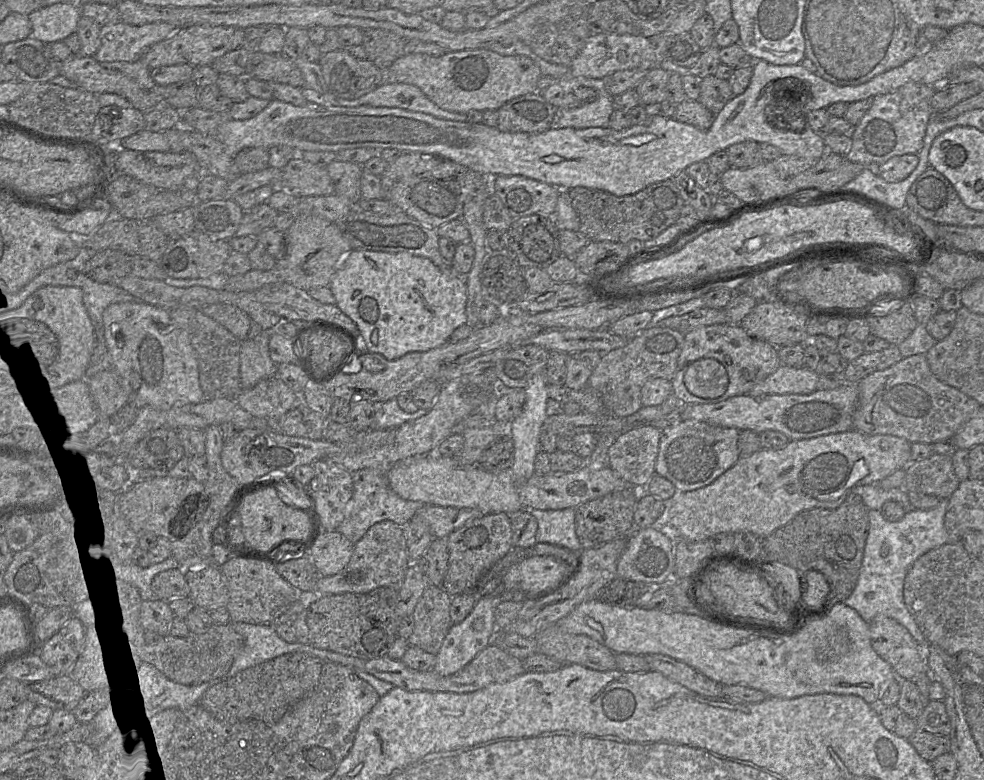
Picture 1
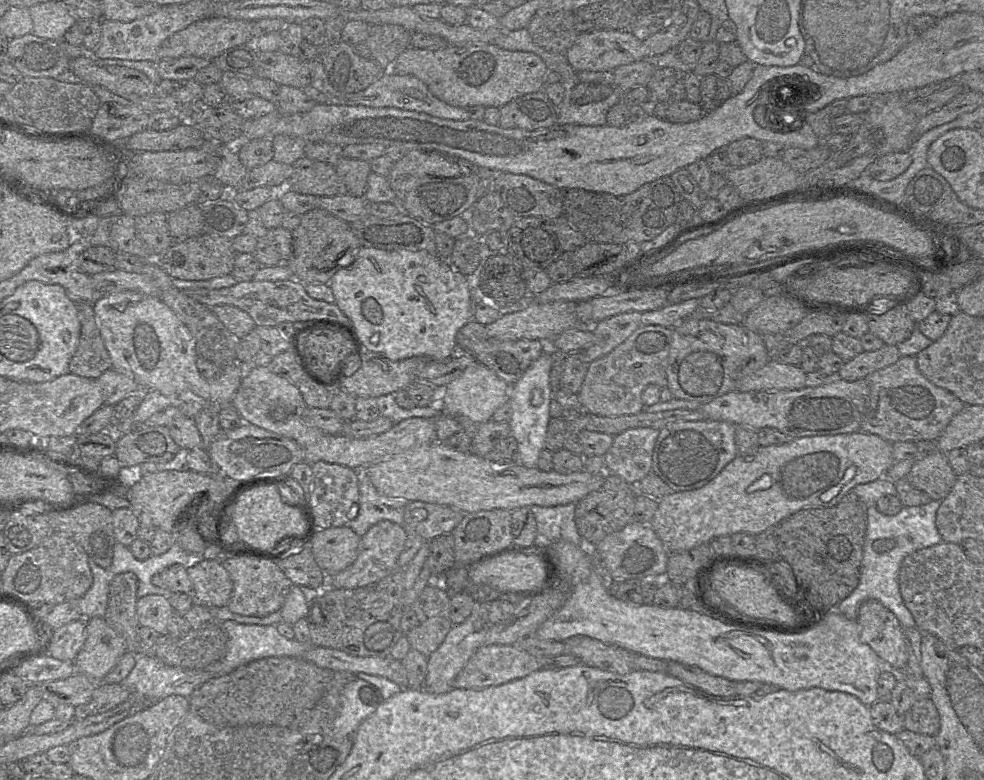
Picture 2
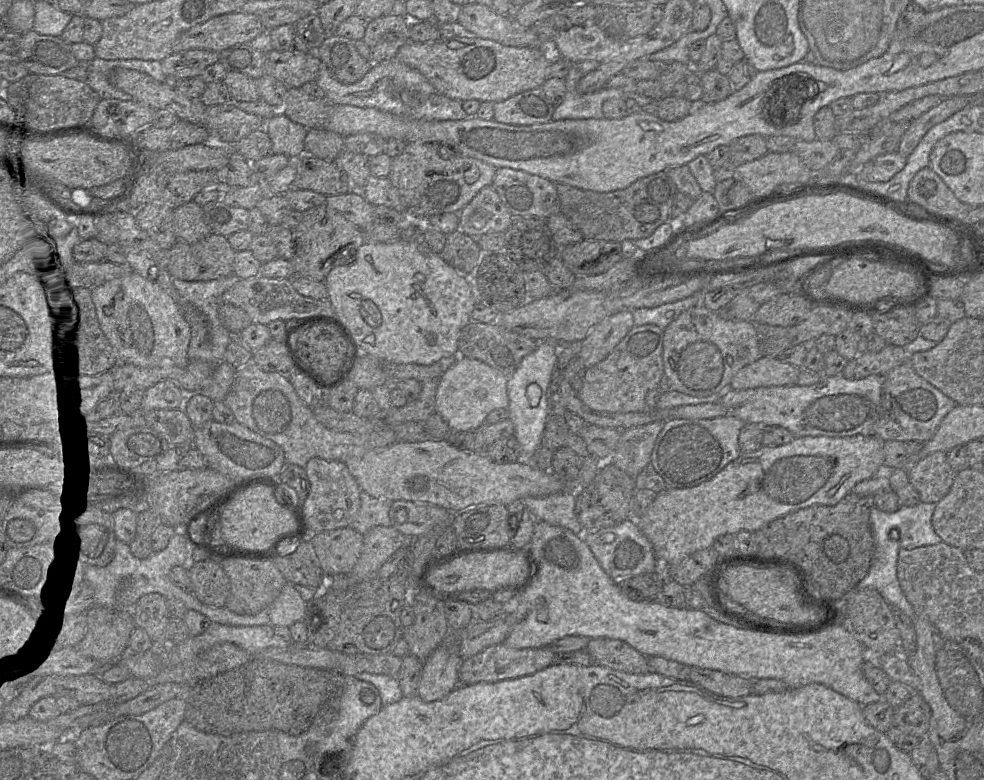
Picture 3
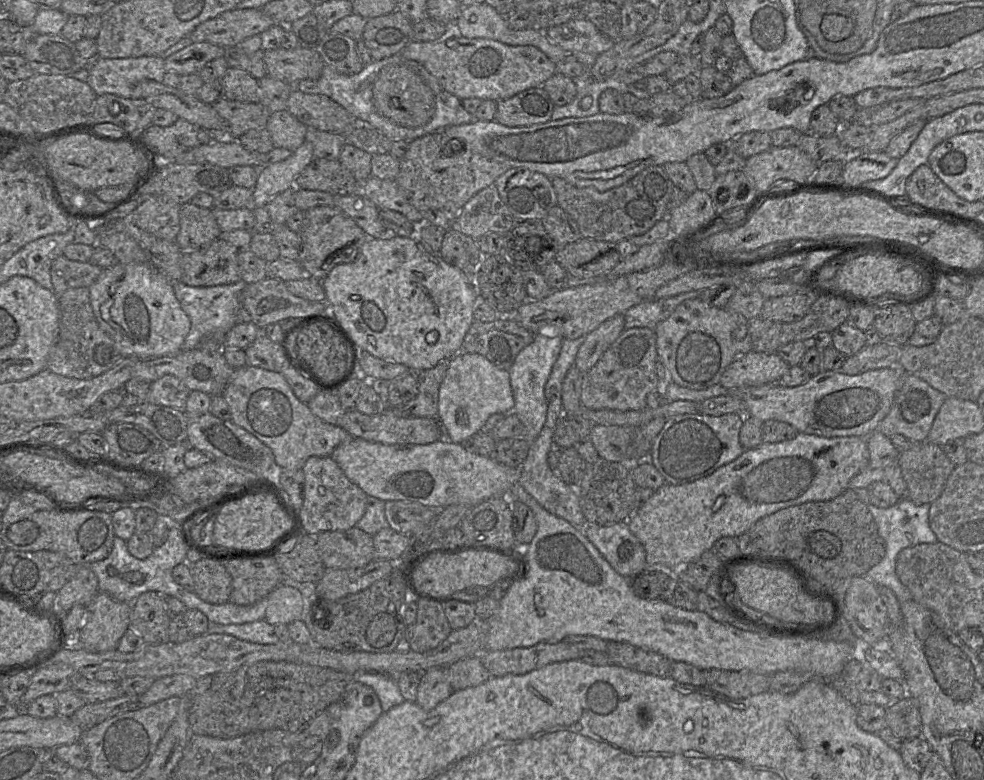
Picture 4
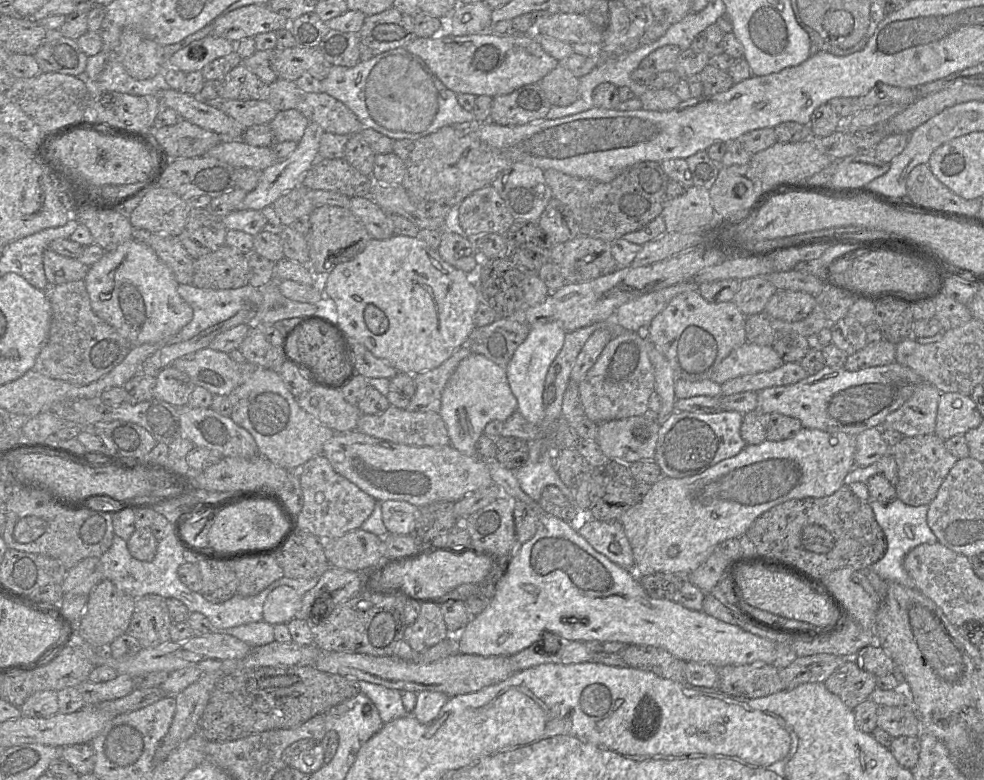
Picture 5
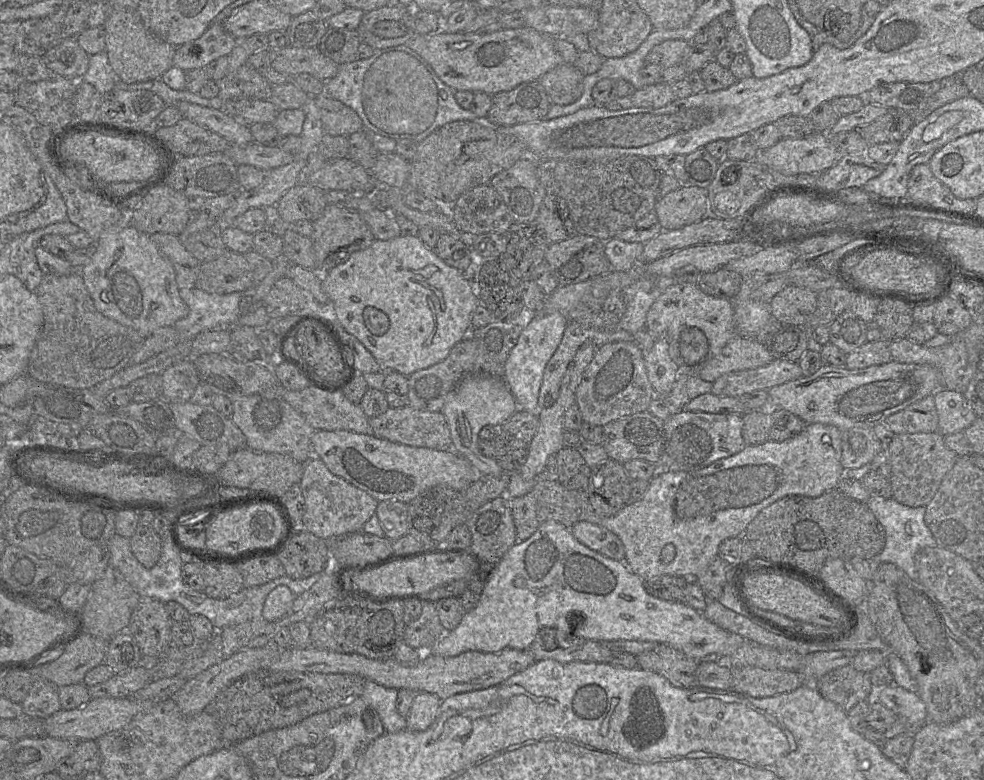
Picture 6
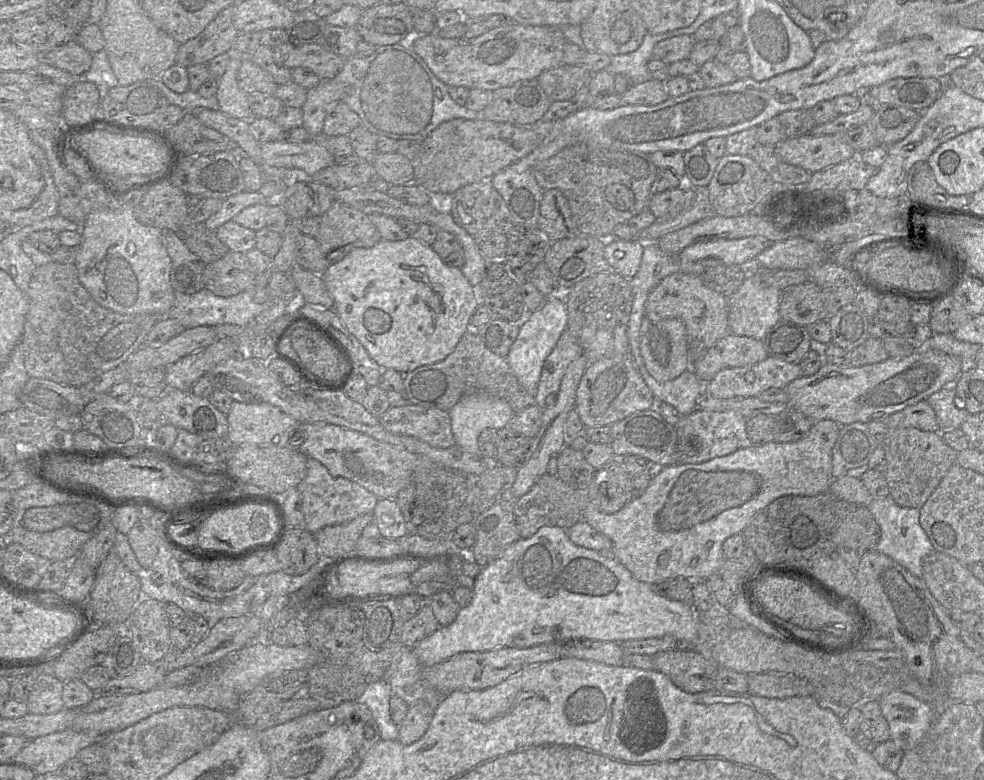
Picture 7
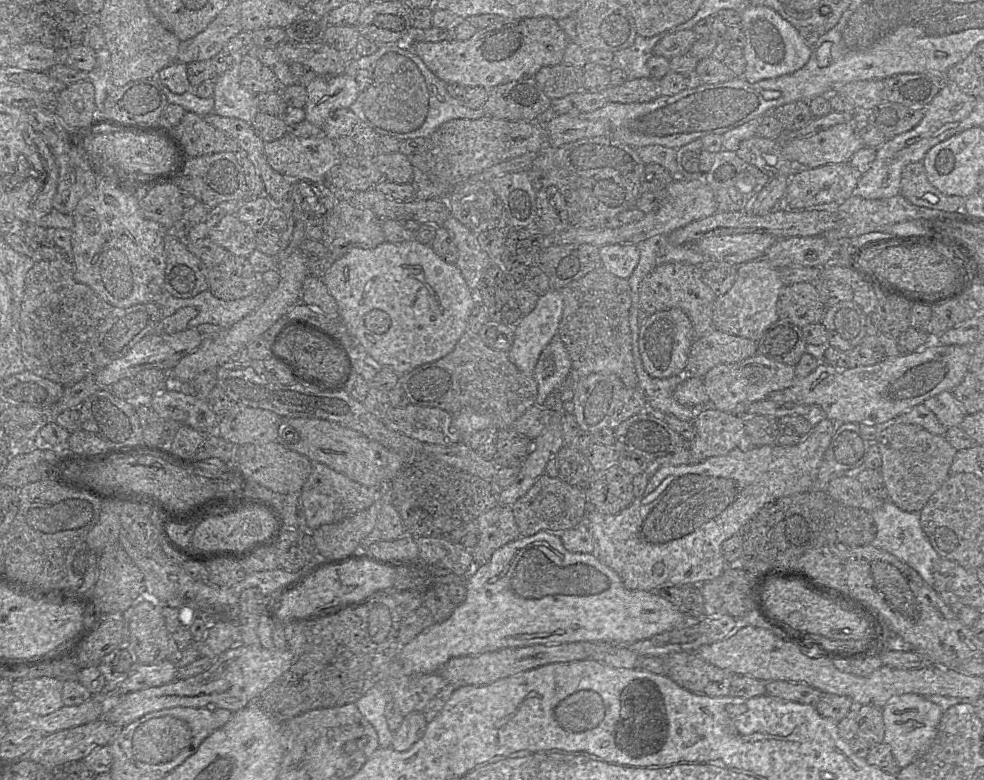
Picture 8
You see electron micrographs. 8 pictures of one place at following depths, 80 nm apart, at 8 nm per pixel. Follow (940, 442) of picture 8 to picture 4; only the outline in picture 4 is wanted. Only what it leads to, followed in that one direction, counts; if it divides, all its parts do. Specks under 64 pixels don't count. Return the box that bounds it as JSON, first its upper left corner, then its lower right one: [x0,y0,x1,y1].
[897,441,955,505]

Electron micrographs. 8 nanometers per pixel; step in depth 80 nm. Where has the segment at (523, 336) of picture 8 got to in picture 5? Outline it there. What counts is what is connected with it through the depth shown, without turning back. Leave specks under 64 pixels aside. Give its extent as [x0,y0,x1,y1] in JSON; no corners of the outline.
[505,322,567,425]

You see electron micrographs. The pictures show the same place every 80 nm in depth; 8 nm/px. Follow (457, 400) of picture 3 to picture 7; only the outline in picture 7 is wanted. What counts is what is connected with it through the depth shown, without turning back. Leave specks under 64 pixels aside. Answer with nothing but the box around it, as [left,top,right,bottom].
[449,392,514,457]

